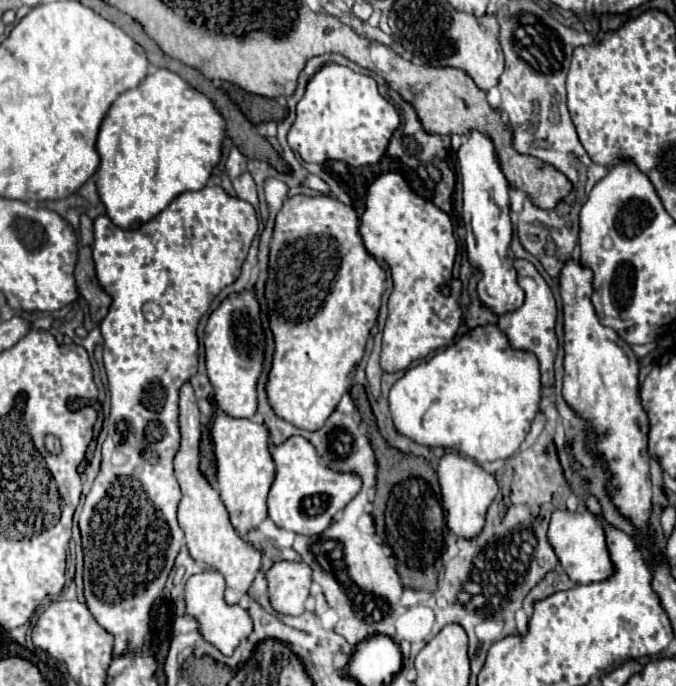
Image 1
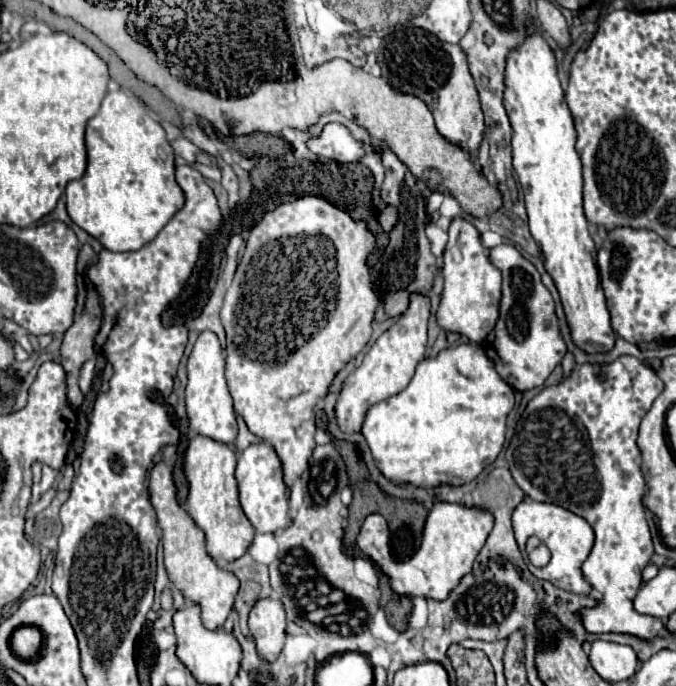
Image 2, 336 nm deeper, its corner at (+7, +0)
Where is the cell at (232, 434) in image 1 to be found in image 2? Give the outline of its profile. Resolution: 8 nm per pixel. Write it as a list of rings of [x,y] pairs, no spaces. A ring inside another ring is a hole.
[[[199,433],[191,437],[185,451],[185,477],[189,481],[187,511],[197,527],[205,531],[207,551],[213,559],[235,561],[247,551],[255,537],[253,525],[249,525],[249,519],[241,513],[241,505],[237,505],[237,479],[233,477],[235,467],[237,453],[231,445],[213,441],[211,437],[201,437]]]

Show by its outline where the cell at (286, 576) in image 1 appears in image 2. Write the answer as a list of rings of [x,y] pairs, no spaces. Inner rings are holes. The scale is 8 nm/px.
[[[273,597],[259,599],[249,613],[249,629],[261,657],[273,661],[285,643],[287,617],[281,601]]]

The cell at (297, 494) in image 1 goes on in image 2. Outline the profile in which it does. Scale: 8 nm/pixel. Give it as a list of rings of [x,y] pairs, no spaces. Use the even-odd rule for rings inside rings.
[[[267,443],[249,445],[245,451],[239,453],[237,471],[235,471],[237,483],[239,483],[239,499],[241,507],[247,515],[247,519],[253,523],[257,533],[277,533],[289,527],[289,487],[283,479],[283,467],[281,459],[277,457],[275,449]]]

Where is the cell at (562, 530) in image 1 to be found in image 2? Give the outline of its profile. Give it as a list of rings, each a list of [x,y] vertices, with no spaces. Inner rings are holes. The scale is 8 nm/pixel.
[[[527,499],[527,501],[519,503],[517,509],[513,511],[513,529],[515,529],[515,537],[517,537],[517,543],[519,543],[525,559],[527,559],[525,541],[531,535],[539,537],[551,551],[551,561],[547,563],[547,567],[533,567],[531,561],[527,559],[529,571],[535,577],[545,579],[545,581],[553,583],[559,589],[589,595],[591,587],[589,587],[589,583],[581,575],[581,565],[583,565],[583,561],[587,559],[587,555],[589,555],[589,551],[593,547],[593,529],[591,529],[591,525],[583,517],[579,517],[579,515],[559,507],[559,505],[553,505],[553,503],[539,503],[539,501]]]

